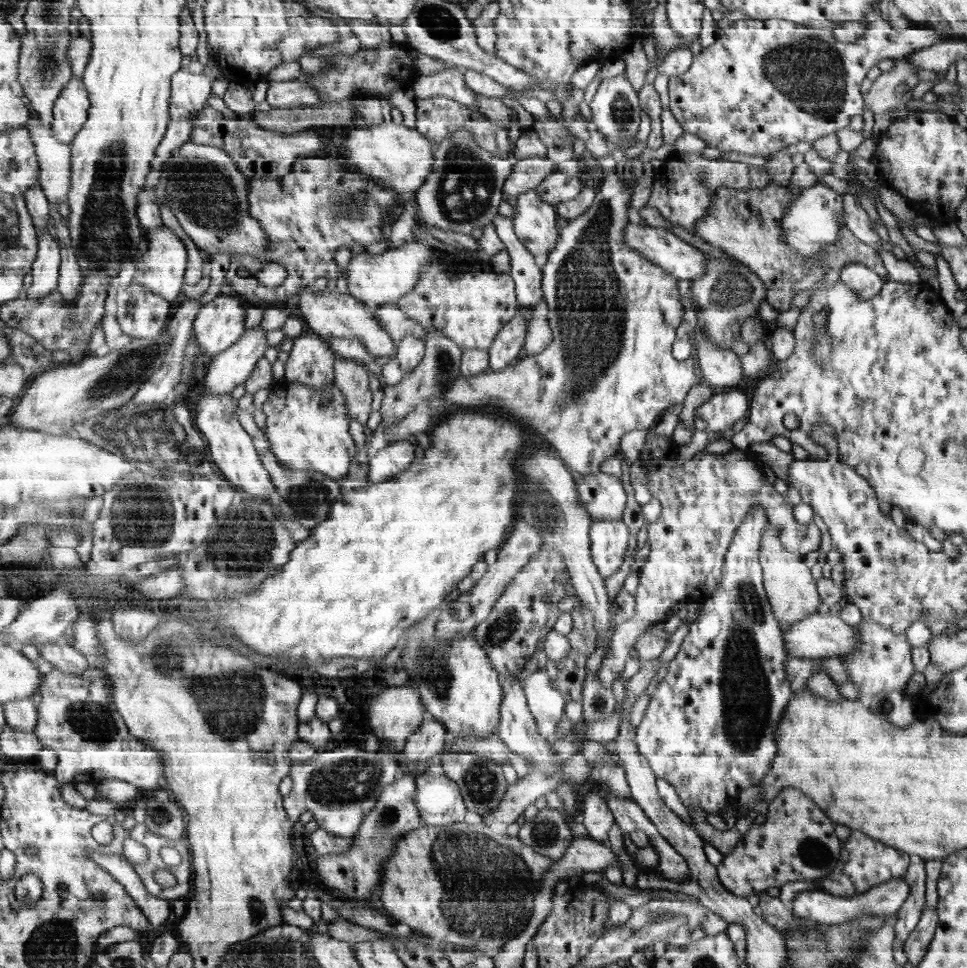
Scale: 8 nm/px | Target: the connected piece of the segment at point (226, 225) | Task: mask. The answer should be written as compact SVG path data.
M185 144L165 164L157 190L165 198L165 204L175 210L183 230L193 238L201 252L217 254L261 254L269 248L269 234L261 222L251 216L249 182L247 176L235 164L235 158L221 148L209 148L207 144Z

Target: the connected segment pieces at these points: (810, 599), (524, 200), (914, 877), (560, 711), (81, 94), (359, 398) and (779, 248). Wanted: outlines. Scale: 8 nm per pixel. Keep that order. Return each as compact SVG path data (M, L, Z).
M765 524L763 532L761 532L759 564L763 568L763 586L767 592L767 600L775 612L775 618L777 618L781 630L789 630L789 624L799 622L817 610L819 596L815 592L815 582L809 574L809 568L799 558L793 558L783 548L783 542L779 540L779 532L769 524Z
M527 192L519 196L517 214L513 218L515 230L521 238L521 242L537 256L539 252L545 252L551 256L551 252L557 248L561 232L557 232L557 220L561 218L557 208L541 202L539 192Z
M909 864L907 874L905 874L905 884L909 886L909 898L907 902L903 902L903 906L897 910L895 914L895 924L893 924L893 932L895 932L895 944L903 948L905 940L911 936L911 932L915 930L919 918L921 918L921 910L925 906L925 864Z
M547 670L525 678L525 694L539 724L539 732L553 742L557 726L565 718L565 694L553 686Z
M71 78L63 94L59 96L55 104L55 122L53 134L73 148L75 138L83 130L83 126L89 120L91 114L91 92L87 90L87 84L83 78Z
M341 358L335 368L335 386L347 398L351 420L367 424L371 418L373 392L369 388L369 374L359 360Z
M767 184L755 190L719 190L711 196L707 214L695 224L693 236L699 236L705 244L719 248L721 252L739 260L749 268L767 290L767 304L779 312L789 312L789 302L793 284L807 276L801 268L803 256L795 254L781 238L779 220L783 218L783 208L787 208L799 196L797 188L781 188Z

